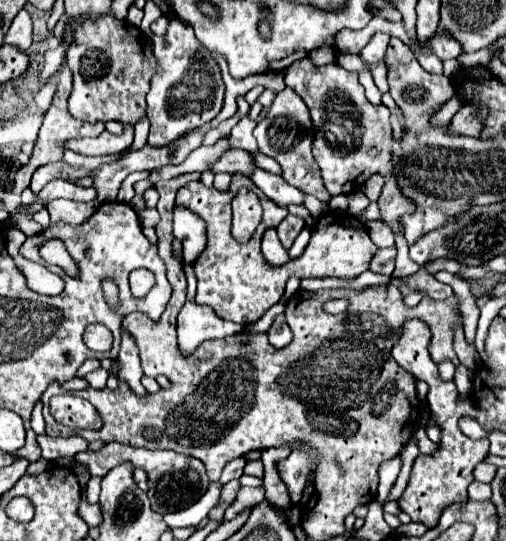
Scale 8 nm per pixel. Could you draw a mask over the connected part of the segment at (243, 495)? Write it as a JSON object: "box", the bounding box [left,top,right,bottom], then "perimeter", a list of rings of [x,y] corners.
{"box":[224,488,264,520],"perimeter":[[[240,488],[236,500],[226,508],[224,520],[232,520],[244,508],[254,508],[260,500],[264,500],[264,488]]]}

